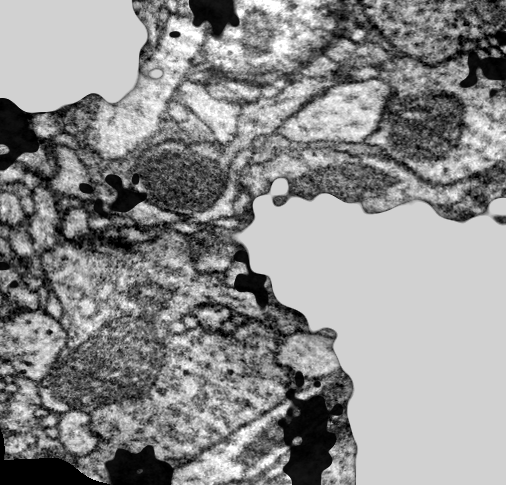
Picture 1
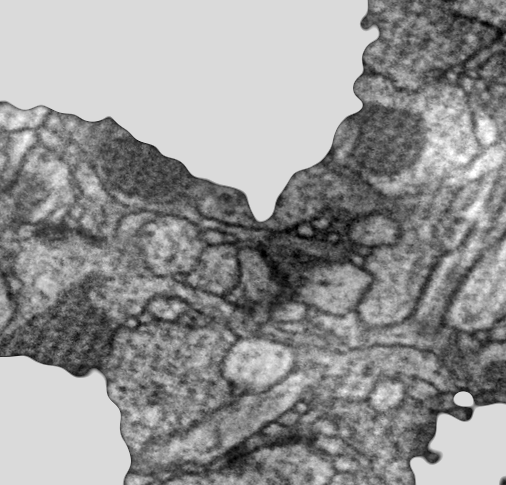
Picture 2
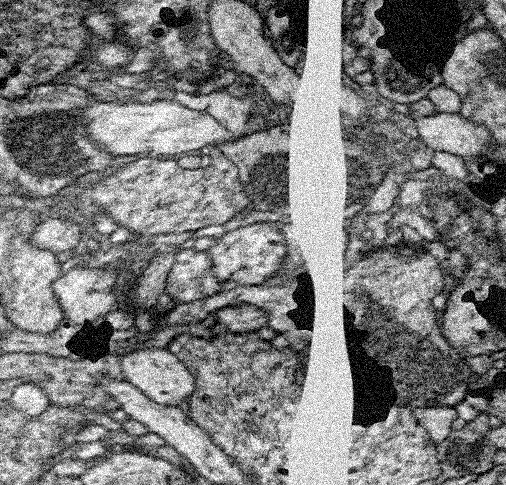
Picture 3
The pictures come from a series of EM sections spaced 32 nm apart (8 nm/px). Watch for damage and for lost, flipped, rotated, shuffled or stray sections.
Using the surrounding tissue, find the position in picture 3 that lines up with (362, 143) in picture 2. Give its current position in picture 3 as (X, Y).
(69, 148)

